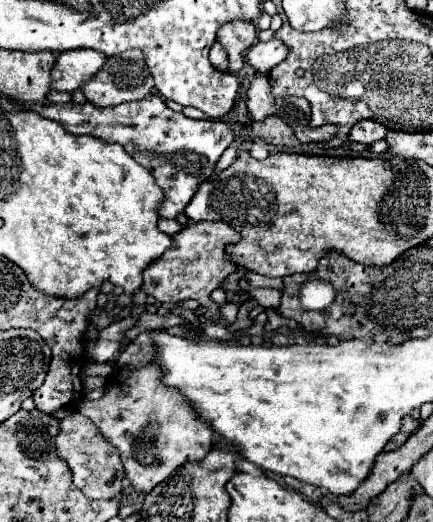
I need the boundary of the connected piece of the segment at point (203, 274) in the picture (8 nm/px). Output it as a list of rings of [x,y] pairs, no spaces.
[[[190,223],[176,237],[172,237],[174,247],[170,247],[158,261],[148,265],[144,271],[142,291],[152,295],[158,303],[180,303],[186,299],[196,299],[202,307],[220,313],[220,307],[210,299],[210,293],[234,271],[240,267],[228,257],[226,263],[226,247],[230,243],[240,241],[240,233],[236,233],[228,223]]]

